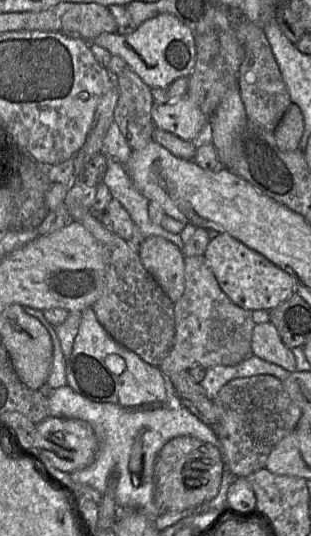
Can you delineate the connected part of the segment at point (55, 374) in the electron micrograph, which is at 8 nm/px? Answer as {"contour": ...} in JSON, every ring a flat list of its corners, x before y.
{"contour":[[23,306,26,314,35,317,48,331,53,346,52,364,50,372,46,381,46,387,49,390,65,386,67,384,66,371,65,371,65,356,63,354,60,340,56,333,56,329,44,317,43,311]]}

